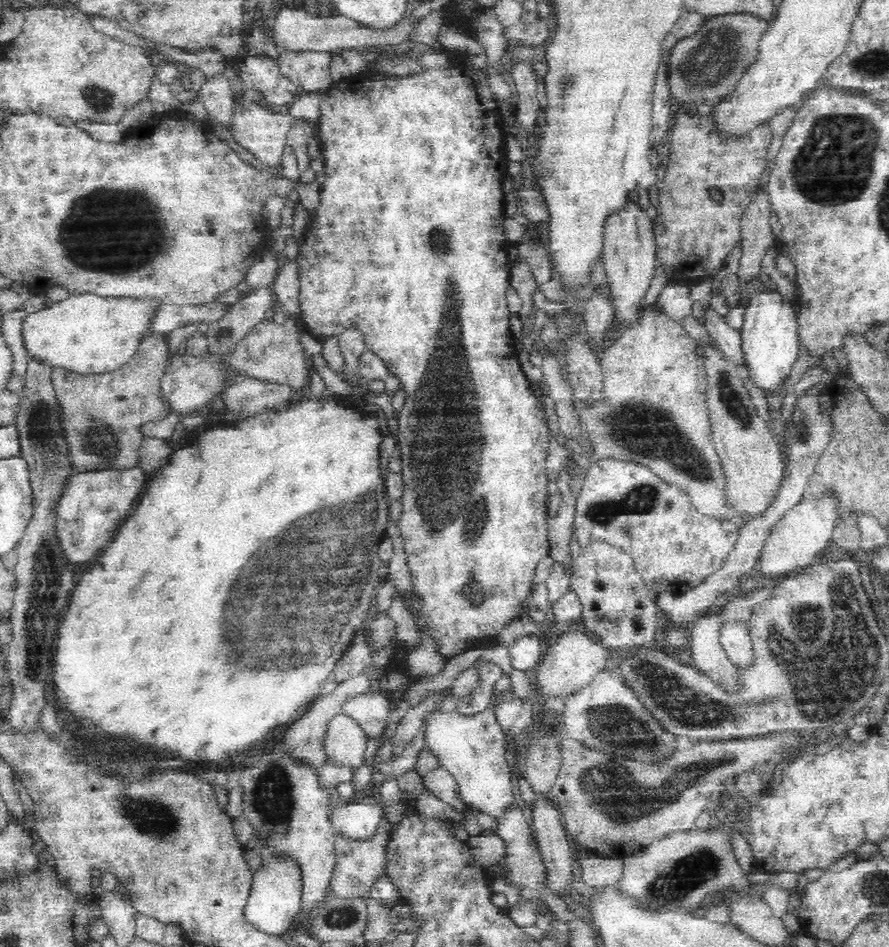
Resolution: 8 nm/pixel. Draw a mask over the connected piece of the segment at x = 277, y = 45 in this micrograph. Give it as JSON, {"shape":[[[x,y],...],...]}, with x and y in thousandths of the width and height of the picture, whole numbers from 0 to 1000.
{"shape":[[[315,8],[310,20],[305,25],[305,41],[307,50],[314,57],[323,55],[381,55],[384,52],[406,52],[430,46],[450,46],[459,43],[461,36],[461,16],[454,17],[440,29],[429,31],[414,29],[387,16],[379,18],[358,18],[341,12],[326,8]]]}

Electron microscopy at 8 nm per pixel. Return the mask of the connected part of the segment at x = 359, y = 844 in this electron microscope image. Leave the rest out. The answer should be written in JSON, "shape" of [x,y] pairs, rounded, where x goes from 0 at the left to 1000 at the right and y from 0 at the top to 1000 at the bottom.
{"shape":[[[430,864],[423,881],[415,887],[394,887],[385,881],[376,883],[378,908],[369,938],[373,946],[398,948],[415,944],[417,936],[431,923],[432,910],[434,910],[432,893],[436,887],[436,874],[441,874],[441,870],[434,864]]]}

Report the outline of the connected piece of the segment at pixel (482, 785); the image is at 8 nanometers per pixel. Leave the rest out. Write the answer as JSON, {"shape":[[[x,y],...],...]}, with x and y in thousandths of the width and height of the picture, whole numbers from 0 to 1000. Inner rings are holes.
{"shape":[[[493,750],[483,753],[477,760],[477,777],[479,788],[484,788],[495,803],[495,809],[508,816],[514,826],[514,838],[522,849],[525,849],[534,860],[544,860],[562,870],[568,861],[578,851],[583,842],[578,838],[578,820],[573,812],[571,801],[568,799],[569,777],[566,774],[553,750],[547,750],[533,757],[524,757],[508,750],[506,753],[495,753]]]}

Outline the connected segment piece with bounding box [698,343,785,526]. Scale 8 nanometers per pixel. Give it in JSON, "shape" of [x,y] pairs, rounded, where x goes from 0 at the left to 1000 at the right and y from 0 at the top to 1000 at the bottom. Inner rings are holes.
{"shape":[[[787,362],[785,373],[796,388],[796,430],[799,430],[799,444],[801,445],[802,470],[809,482],[816,505],[814,530],[834,555],[858,545],[864,536],[867,536],[868,530],[873,530],[873,524],[877,522],[877,515],[880,515],[883,505],[883,488],[877,472],[877,463],[870,459],[864,447],[853,439],[853,434],[844,422],[841,412],[836,407],[836,394],[830,384],[818,380],[810,370],[798,363]]]}

